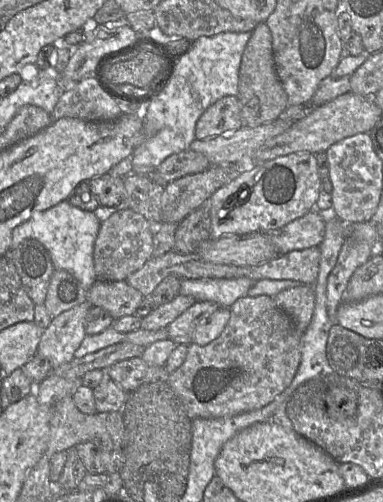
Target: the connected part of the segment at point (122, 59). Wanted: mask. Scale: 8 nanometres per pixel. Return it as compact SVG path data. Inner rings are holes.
M142 44L127 53L105 57L97 67L104 82L113 90L143 96L161 80L168 63L162 50Z

